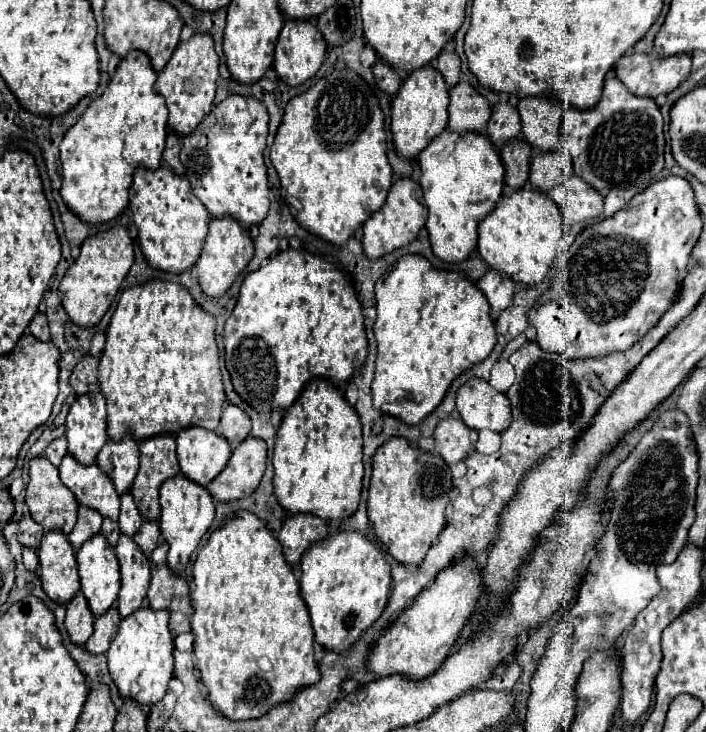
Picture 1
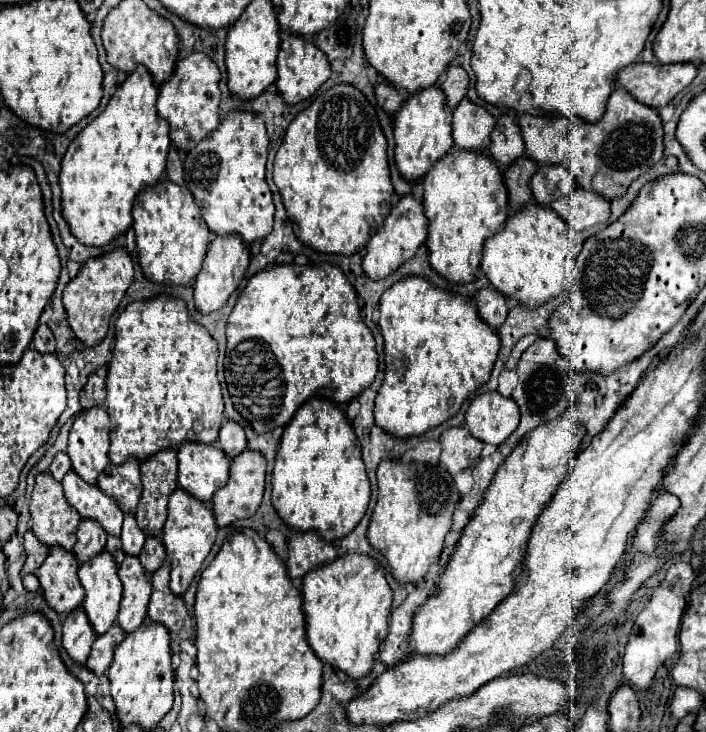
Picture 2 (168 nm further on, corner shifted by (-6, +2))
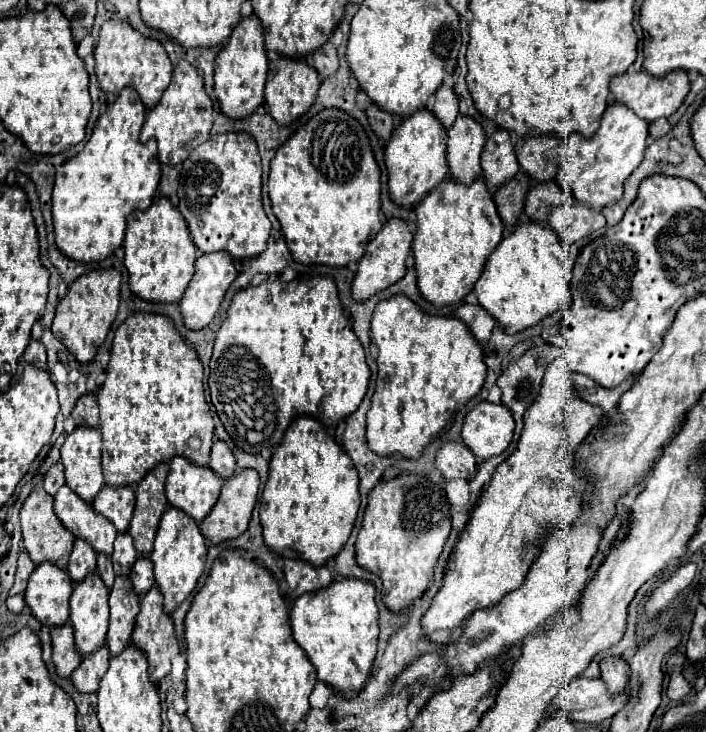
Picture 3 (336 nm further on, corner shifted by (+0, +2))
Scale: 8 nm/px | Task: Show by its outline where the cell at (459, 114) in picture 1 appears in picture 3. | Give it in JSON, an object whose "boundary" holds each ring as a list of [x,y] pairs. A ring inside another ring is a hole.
{"boundary":[[[458,115],[448,129],[448,167],[452,177],[460,181],[472,181],[482,175],[480,153],[486,143],[482,125],[466,115]]]}

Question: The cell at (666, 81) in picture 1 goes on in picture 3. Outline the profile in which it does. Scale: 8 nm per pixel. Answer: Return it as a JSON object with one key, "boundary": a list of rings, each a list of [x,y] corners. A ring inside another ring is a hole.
{"boundary":[[[648,71],[638,73],[622,73],[610,79],[610,91],[614,99],[626,107],[630,107],[638,117],[646,121],[656,121],[658,117],[670,117],[684,101],[690,91],[690,81],[686,71],[672,71],[666,77],[654,77]]]}

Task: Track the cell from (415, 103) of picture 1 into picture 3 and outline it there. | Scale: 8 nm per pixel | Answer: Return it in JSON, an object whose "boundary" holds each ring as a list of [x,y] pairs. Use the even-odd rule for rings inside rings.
{"boundary":[[[420,109],[406,117],[392,133],[386,145],[386,169],[388,169],[388,185],[390,197],[398,205],[416,205],[448,175],[446,163],[446,127],[434,117],[432,111]]]}

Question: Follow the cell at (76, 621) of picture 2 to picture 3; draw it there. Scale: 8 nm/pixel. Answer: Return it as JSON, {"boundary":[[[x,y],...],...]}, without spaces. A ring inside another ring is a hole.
{"boundary":[[[70,623],[58,625],[52,629],[52,659],[58,675],[70,677],[70,673],[80,665],[82,655],[74,647],[74,631]]]}

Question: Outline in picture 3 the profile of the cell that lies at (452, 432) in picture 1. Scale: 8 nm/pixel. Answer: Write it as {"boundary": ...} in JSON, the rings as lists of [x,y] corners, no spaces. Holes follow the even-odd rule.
{"boundary":[[[446,441],[436,453],[436,469],[446,479],[466,479],[476,475],[474,453],[460,441]]]}

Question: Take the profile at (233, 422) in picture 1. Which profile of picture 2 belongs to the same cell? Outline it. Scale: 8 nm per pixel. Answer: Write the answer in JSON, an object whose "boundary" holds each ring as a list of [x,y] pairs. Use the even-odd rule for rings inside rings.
{"boundary":[[[226,421],[222,425],[222,429],[220,429],[220,437],[218,437],[218,441],[214,445],[218,445],[218,449],[222,449],[226,453],[226,457],[234,459],[242,451],[246,451],[246,435],[244,435],[244,429],[238,423]]]}

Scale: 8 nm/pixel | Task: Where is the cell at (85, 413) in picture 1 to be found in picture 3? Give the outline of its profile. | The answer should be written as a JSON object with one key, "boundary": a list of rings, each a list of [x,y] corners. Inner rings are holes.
{"boundary":[[[76,427],[60,449],[66,485],[84,501],[92,501],[104,485],[100,467],[102,435],[96,427]]]}

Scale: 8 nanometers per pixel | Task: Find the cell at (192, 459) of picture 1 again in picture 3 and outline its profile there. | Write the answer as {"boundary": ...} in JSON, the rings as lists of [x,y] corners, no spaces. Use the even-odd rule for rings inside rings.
{"boundary":[[[184,457],[170,461],[170,473],[166,481],[168,503],[202,521],[214,507],[224,479],[210,467],[194,465]]]}

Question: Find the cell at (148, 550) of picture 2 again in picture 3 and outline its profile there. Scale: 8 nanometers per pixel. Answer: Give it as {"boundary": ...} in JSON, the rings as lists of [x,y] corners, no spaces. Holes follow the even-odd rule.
{"boundary":[[[148,555],[138,557],[138,561],[134,563],[134,567],[130,571],[130,579],[132,579],[132,585],[134,585],[136,593],[140,593],[140,595],[144,595],[150,587],[156,585],[152,561],[148,559]]]}

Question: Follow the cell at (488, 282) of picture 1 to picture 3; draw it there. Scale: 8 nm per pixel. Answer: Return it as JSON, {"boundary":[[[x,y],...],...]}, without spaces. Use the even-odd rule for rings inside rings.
{"boundary":[[[464,303],[456,309],[456,317],[462,319],[468,329],[472,331],[472,335],[478,339],[478,343],[486,343],[490,339],[490,333],[496,325],[496,319],[486,313],[486,309],[482,309],[482,305],[470,305],[470,303]]]}

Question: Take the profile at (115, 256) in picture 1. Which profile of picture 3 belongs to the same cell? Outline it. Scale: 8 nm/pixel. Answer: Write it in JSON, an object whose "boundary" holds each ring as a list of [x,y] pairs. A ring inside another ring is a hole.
{"boundary":[[[118,269],[90,271],[82,277],[78,277],[68,287],[66,297],[62,297],[58,301],[56,317],[52,323],[52,333],[82,363],[94,359],[98,347],[104,343],[106,333],[108,333],[108,329],[116,317],[118,301],[120,301],[120,279],[122,279],[122,273]]]}

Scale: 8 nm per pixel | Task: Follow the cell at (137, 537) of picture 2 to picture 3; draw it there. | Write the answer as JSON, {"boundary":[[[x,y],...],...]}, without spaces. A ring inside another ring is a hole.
{"boundary":[[[118,533],[116,541],[114,541],[114,553],[112,553],[112,563],[114,563],[116,575],[130,573],[136,559],[138,559],[138,551],[134,547],[134,539],[128,533]]]}

